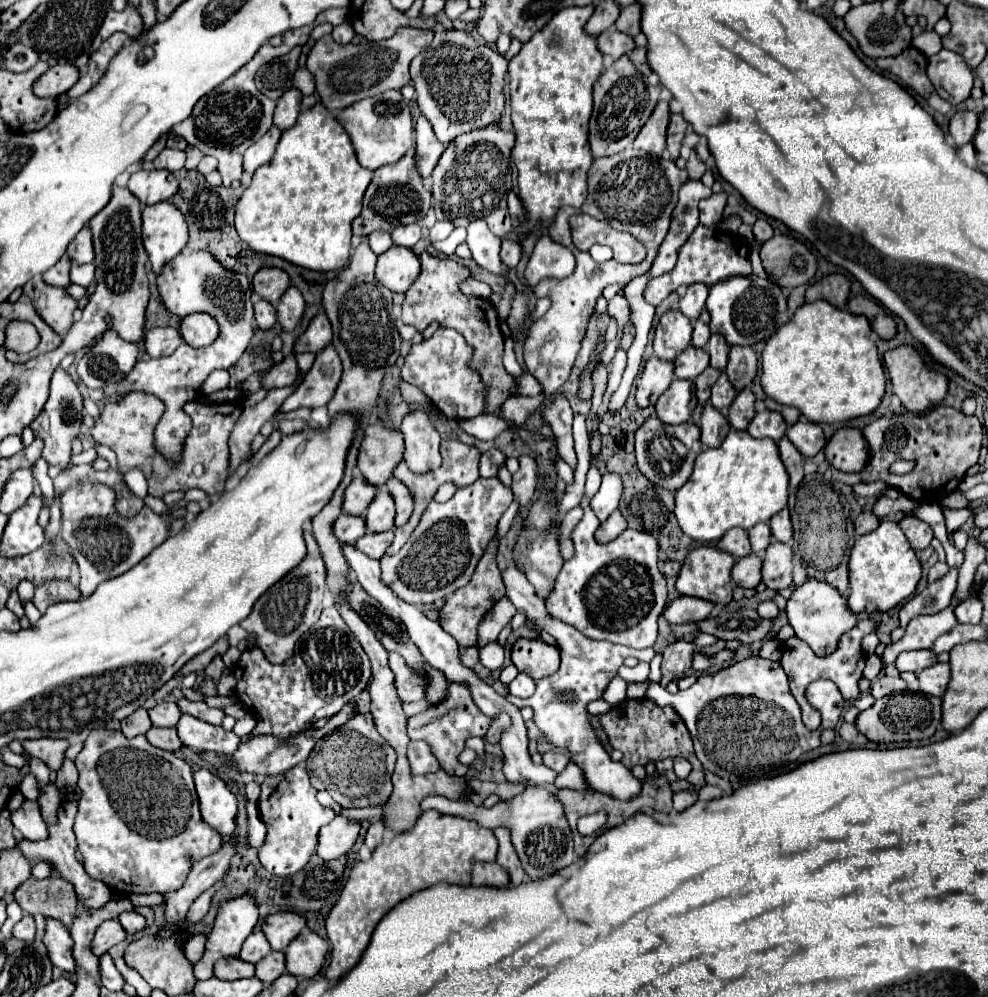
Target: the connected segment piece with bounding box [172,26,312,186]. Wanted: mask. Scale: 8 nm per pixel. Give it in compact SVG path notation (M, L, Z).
M312 26L284 32L280 46L264 44L256 52L256 56L246 64L246 68L240 68L234 76L230 76L230 80L226 80L218 88L214 88L214 92L202 96L202 100L198 100L198 104L194 106L190 118L182 120L182 124L176 124L172 128L172 132L176 136L182 136L190 146L200 148L204 154L210 154L220 162L218 172L224 180L224 186L230 186L232 180L242 176L242 156L244 156L244 152L256 140L260 140L260 136L264 136L268 132L268 128L272 126L272 114L274 114L276 102L262 96L262 92L254 86L256 70L262 64L270 62L272 58L290 52L294 46L306 44L306 40L310 36L310 30L312 30Z

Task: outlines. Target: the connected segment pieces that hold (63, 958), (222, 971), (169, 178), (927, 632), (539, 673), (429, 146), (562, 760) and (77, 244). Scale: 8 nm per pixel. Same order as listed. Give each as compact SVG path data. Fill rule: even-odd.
M48 920L44 944L48 948L48 954L54 966L72 974L76 972L76 960L72 956L74 940L70 938L70 932L62 924L58 924L58 920Z
M226 958L218 960L214 966L214 976L220 980L238 980L238 978L252 978L254 976L254 964L248 964L240 958Z
M138 170L130 176L128 190L144 206L170 200L178 192L178 180L170 170Z
M954 606L944 608L938 614L932 616L918 616L914 618L908 628L906 634L902 636L902 640L898 640L896 644L888 644L884 654L882 654L882 662L884 664L892 664L900 652L906 650L922 650L922 648L930 648L934 644L934 640L942 634L948 632L950 628L954 628L956 616L954 616Z
M518 638L512 646L512 662L520 672L526 672L534 680L554 674L560 666L560 652L538 638Z
M420 116L416 120L416 166L424 178L428 178L438 162L438 158L444 152L444 146L438 142L438 138L432 132L430 122L426 116Z
M552 750L547 751L542 758L544 758L544 764L550 766L552 770L556 770L557 773L562 772L570 760L567 753ZM550 762L552 762L552 764L550 764Z
M86 226L76 240L68 246L68 256L78 262L78 264L88 264L94 260L94 246L92 246L92 236L90 236L90 226Z

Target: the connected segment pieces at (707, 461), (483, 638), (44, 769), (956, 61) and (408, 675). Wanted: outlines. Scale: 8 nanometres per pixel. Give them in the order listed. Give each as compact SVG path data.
M730 430L726 440L718 448L706 448L700 452L694 464L690 480L676 492L676 518L684 534L698 542L720 540L726 530L742 526L750 530L758 522L768 522L776 512L780 512L788 502L788 474L780 460L778 446L774 440L758 440L748 432Z
M506 596L498 600L498 604L494 604L494 608L486 612L482 622L478 624L478 646L482 648L488 642L496 642L500 630L512 620L514 614L516 614L516 608L510 604Z
M32 760L32 764L30 764L30 770L32 770L32 774L38 778L38 784L40 786L44 786L46 782L48 782L48 776L50 776L50 768L42 762L42 760Z
M946 48L928 58L928 78L936 92L952 106L962 104L972 92L972 70L962 62L962 56Z
M390 652L390 670L394 672L394 684L396 692L402 702L418 702L424 700L428 678L422 672L414 672L412 668L406 668L406 662L402 656Z

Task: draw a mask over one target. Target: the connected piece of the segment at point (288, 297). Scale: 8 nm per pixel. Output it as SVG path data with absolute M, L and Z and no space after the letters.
M290 286L284 292L282 300L278 302L278 324L280 324L280 328L284 332L296 332L296 328L300 326L300 320L304 316L304 310L306 310L306 302L304 302L300 290Z

